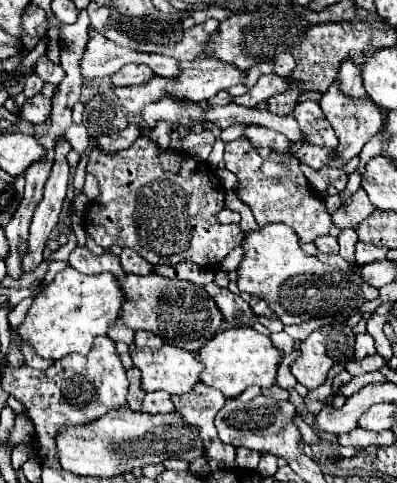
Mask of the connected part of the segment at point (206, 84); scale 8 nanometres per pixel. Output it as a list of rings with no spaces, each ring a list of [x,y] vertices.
[[[214,56],[180,62],[180,66],[182,74],[178,76],[176,84],[168,86],[168,92],[172,96],[188,98],[192,102],[208,100],[220,90],[226,90],[236,84],[246,84],[246,70],[220,62]]]

